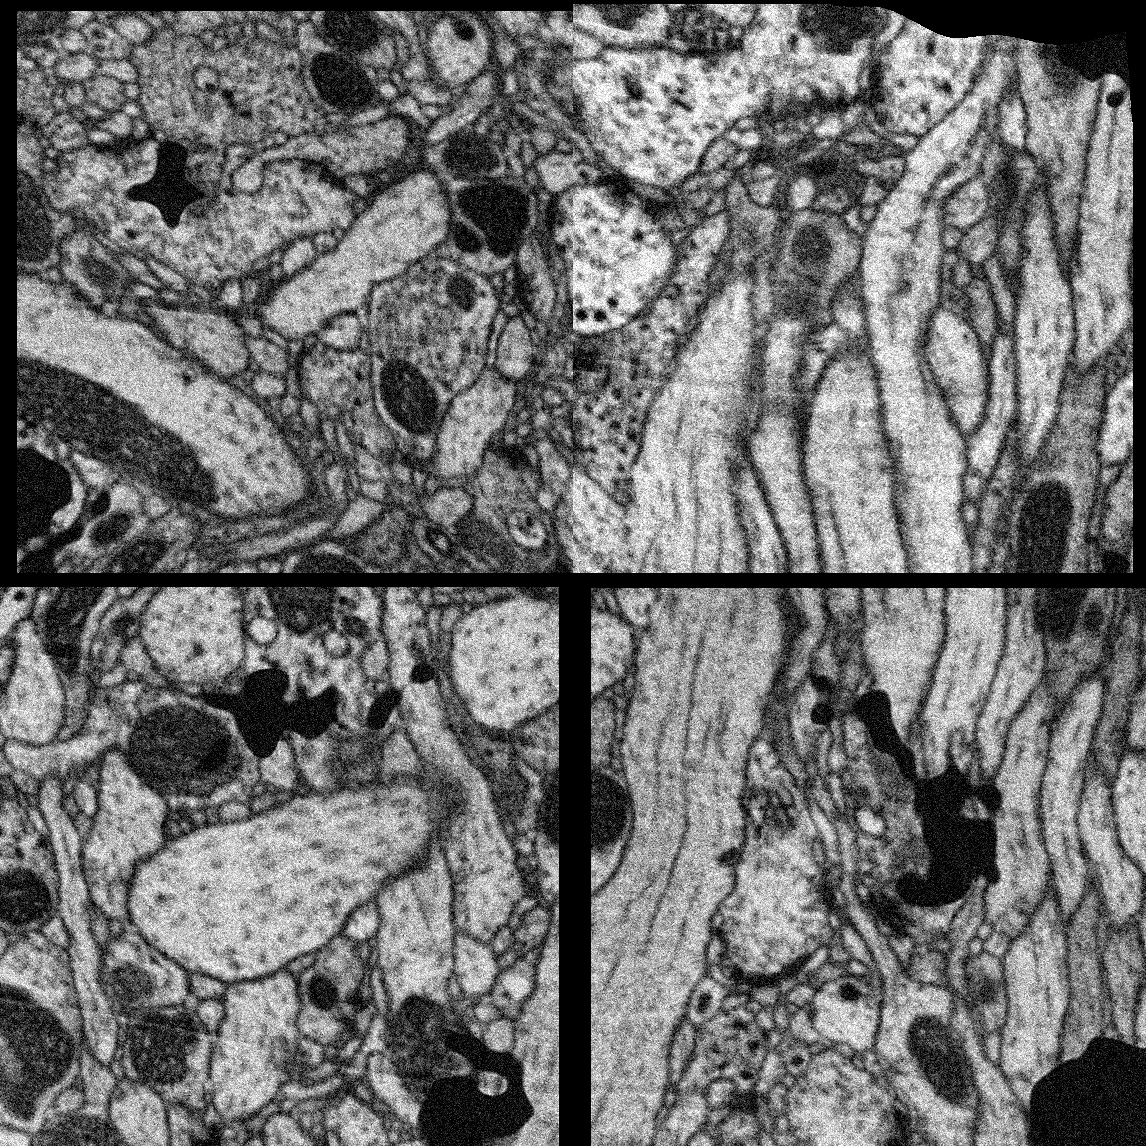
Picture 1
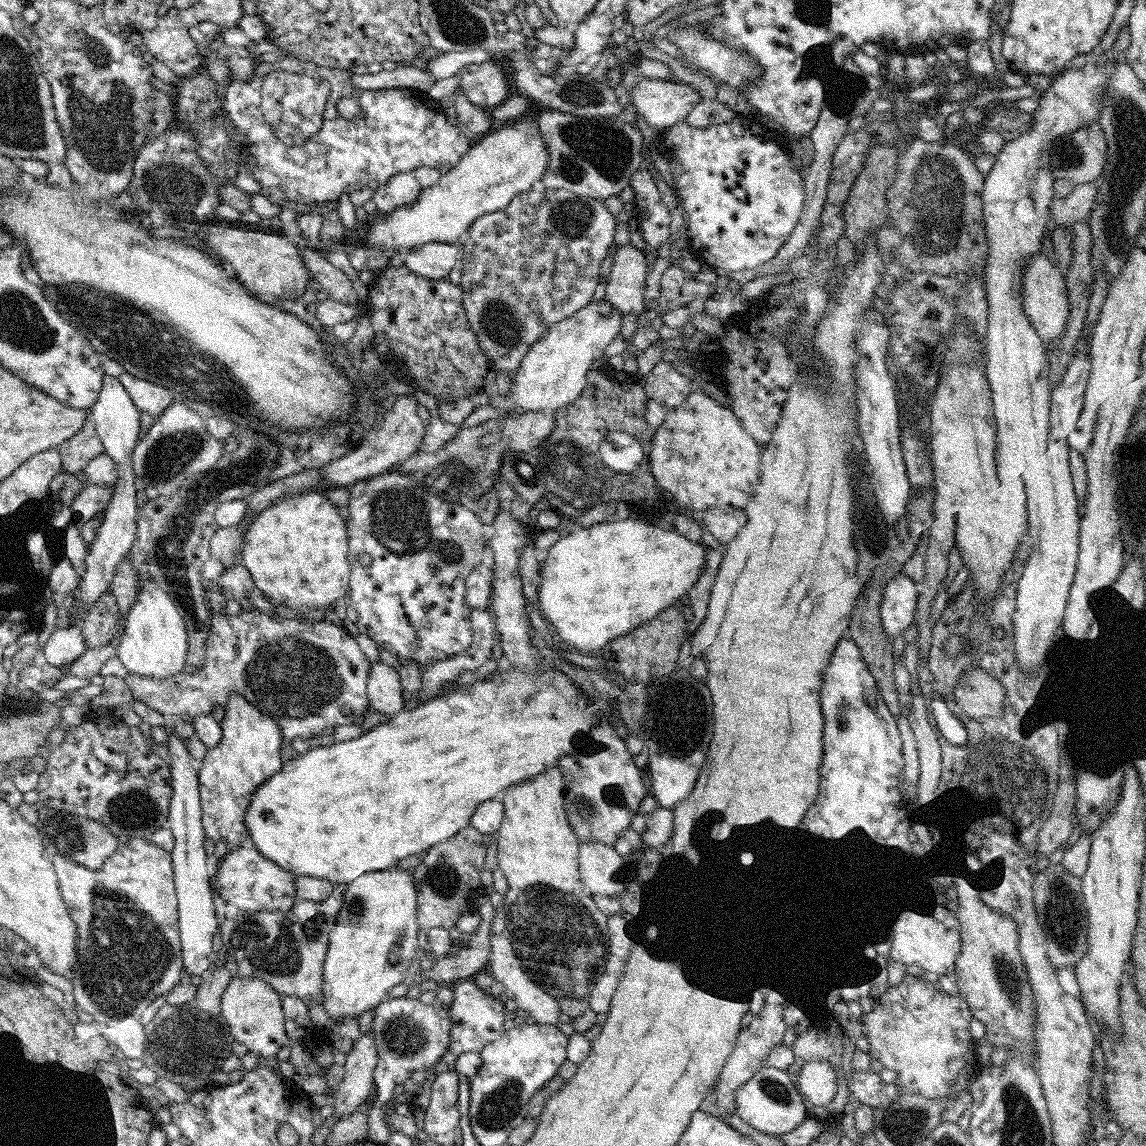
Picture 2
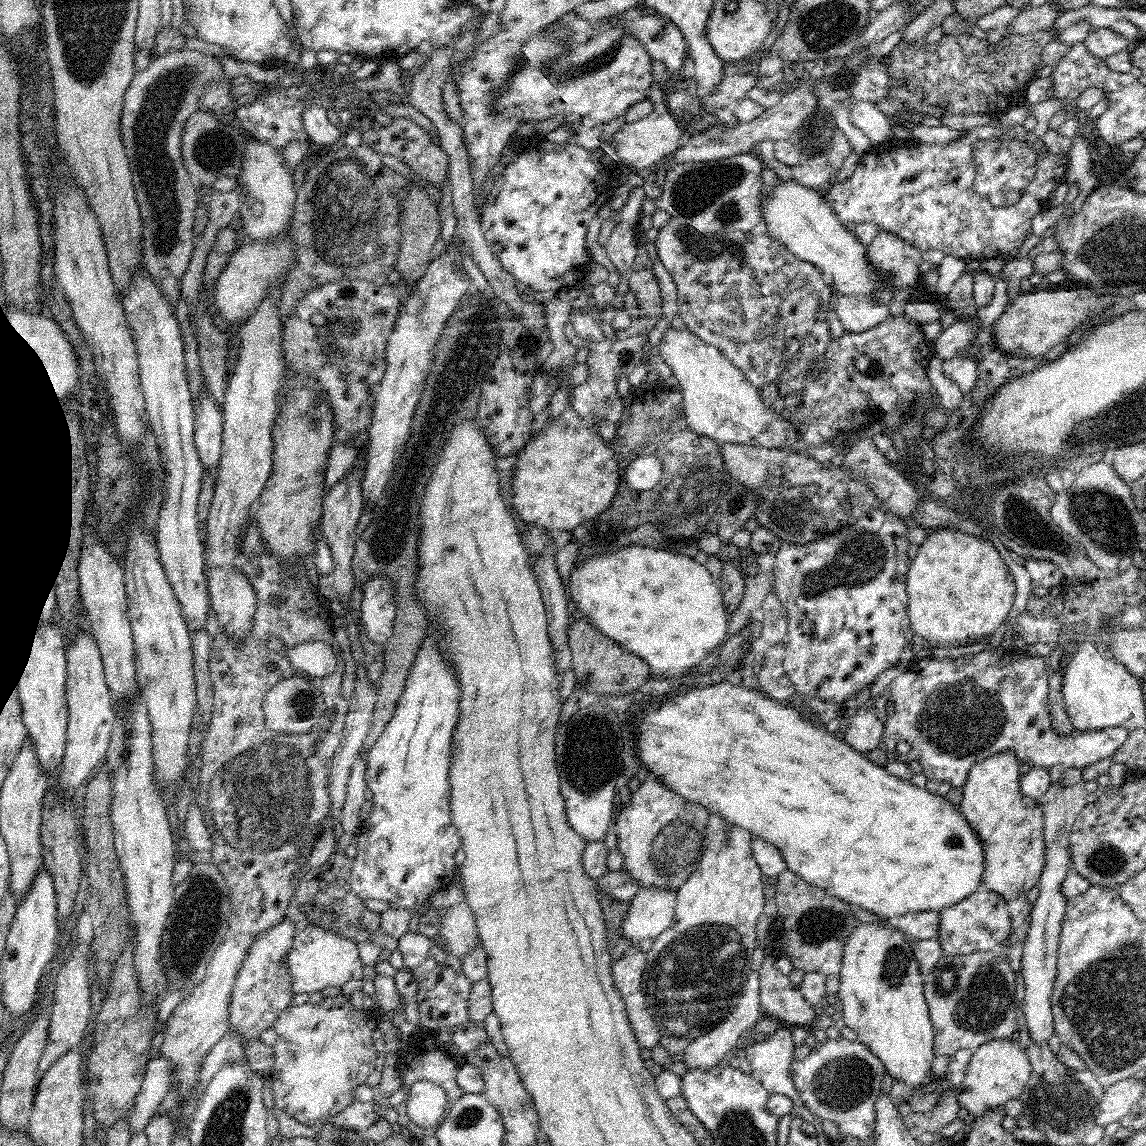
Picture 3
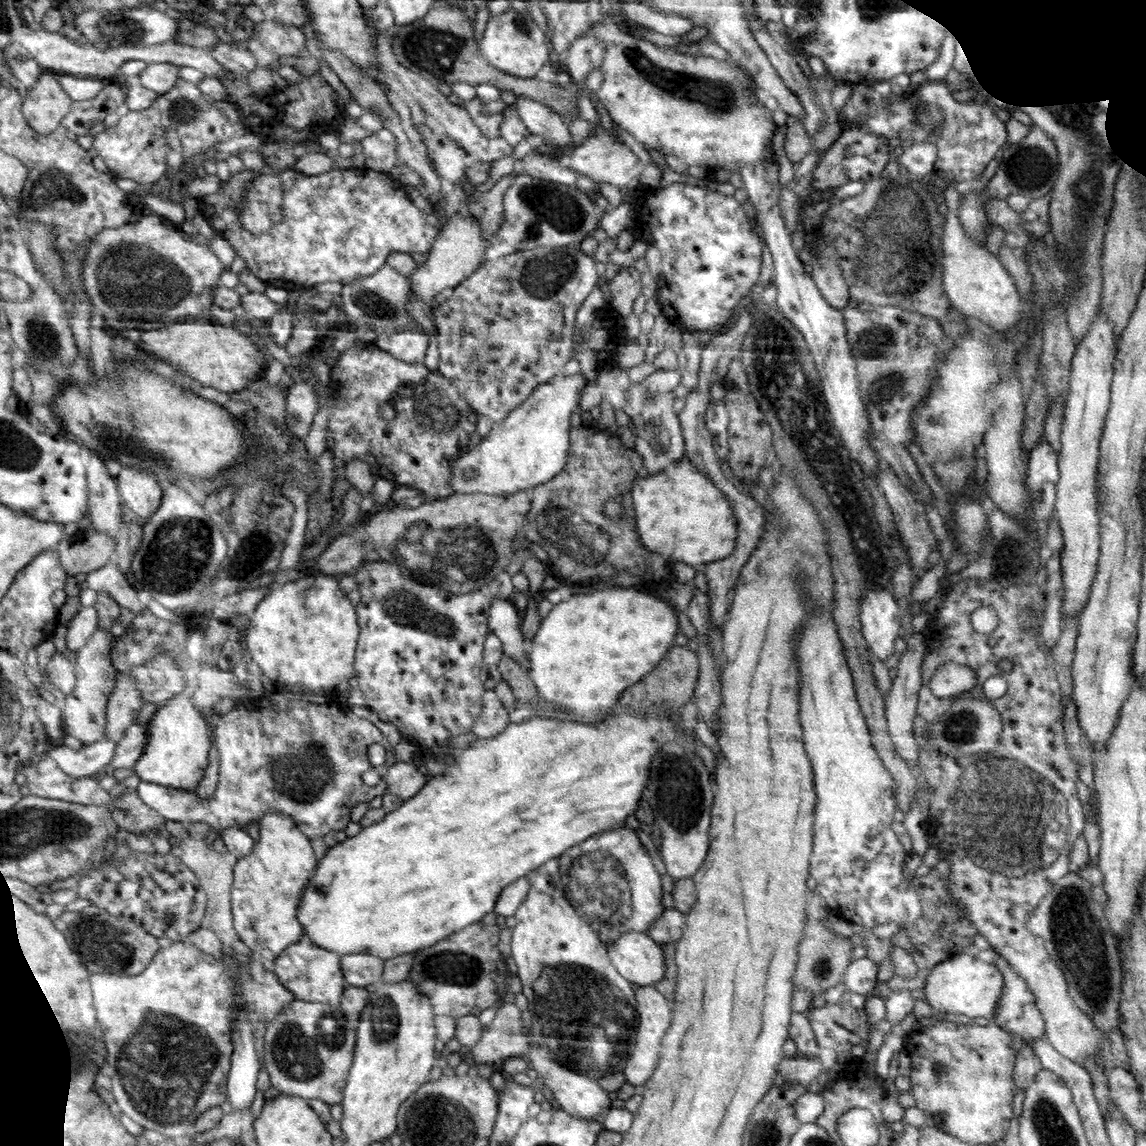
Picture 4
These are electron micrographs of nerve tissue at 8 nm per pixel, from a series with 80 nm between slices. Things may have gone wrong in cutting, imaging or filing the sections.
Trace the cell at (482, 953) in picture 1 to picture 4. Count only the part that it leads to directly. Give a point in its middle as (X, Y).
(636, 957)

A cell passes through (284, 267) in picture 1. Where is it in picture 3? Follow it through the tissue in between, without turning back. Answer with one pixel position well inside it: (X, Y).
(896, 262)

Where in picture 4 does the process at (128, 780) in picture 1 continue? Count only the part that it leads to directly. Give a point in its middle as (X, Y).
(269, 885)

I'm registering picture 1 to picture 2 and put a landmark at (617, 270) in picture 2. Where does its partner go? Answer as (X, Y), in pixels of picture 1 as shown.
(505, 343)

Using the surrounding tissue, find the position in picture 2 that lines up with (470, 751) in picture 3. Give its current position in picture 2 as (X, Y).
(797, 727)

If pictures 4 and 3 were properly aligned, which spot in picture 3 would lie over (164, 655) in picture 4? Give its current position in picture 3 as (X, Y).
(1115, 620)

